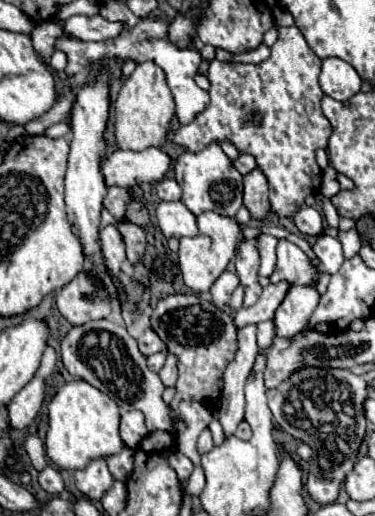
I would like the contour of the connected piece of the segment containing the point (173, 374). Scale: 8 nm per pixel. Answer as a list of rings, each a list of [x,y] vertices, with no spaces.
[[[165,351],[165,357],[167,357],[167,361],[165,361],[163,369],[159,371],[159,377],[165,383],[165,387],[171,387],[177,381],[177,357],[169,351]]]

